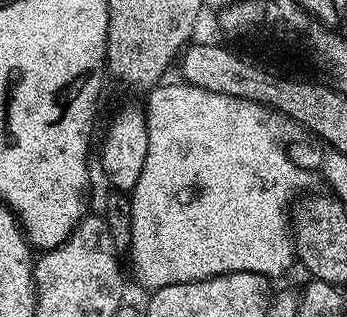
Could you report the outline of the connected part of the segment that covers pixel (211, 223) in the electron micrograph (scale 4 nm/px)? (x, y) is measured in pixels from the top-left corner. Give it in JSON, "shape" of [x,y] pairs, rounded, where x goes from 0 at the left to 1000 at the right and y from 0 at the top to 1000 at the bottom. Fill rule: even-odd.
{"shape":[[[455,271],[427,293],[429,319],[412,328],[424,385],[424,511],[412,511],[412,549],[378,609],[383,672],[378,675],[378,770],[366,798],[383,817],[383,858],[395,883],[427,915],[450,915],[496,896],[536,896],[565,883],[594,883],[611,871],[640,871],[669,858],[732,858],[749,871],[795,877],[850,833],[850,785],[839,729],[839,647],[882,603],[893,546],[865,530],[827,476],[827,454],[798,420],[801,369],[772,338],[732,328],[726,315],[692,315],[654,297],[591,290],[579,278],[519,271],[476,278]]]}

